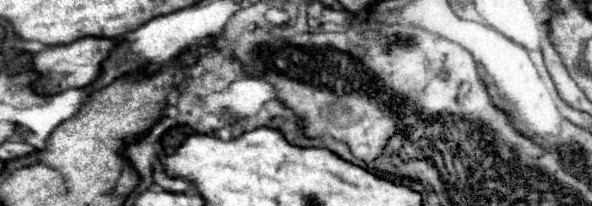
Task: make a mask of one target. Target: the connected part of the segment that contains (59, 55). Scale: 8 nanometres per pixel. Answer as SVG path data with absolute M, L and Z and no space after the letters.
M81 38L81 40L75 40L71 44L65 44L65 46L55 46L55 48L49 48L45 52L39 52L35 54L33 58L33 66L37 68L37 72L41 72L43 76L49 76L53 72L57 72L59 76L59 88L61 90L67 90L67 88L83 88L91 82L95 82L101 72L103 72L103 62L109 58L109 54L113 52L113 48L117 46L117 40L111 40L111 38Z

